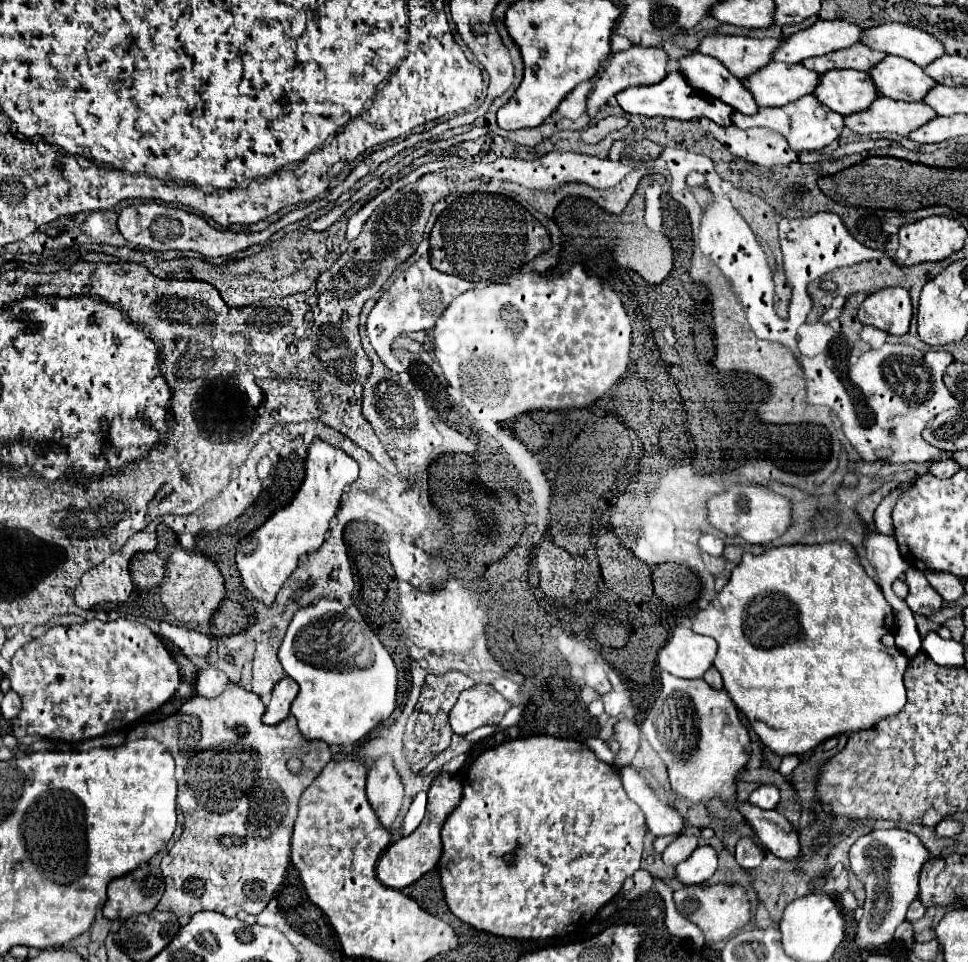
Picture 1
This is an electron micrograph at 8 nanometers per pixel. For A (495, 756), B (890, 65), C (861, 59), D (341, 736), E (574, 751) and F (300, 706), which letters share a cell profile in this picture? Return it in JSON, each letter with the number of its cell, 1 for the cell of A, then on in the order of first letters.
{"A":1,"B":2,"C":3,"D":4,"E":1,"F":4}

